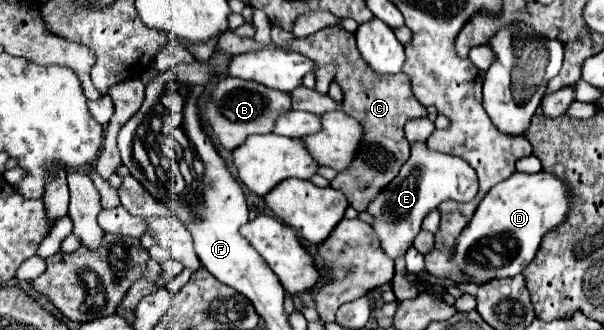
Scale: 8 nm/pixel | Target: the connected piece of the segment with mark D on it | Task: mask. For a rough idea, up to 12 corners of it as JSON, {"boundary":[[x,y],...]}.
{"boundary":[[514,172],[484,196],[454,258],[516,276],[570,212],[566,180]]}

